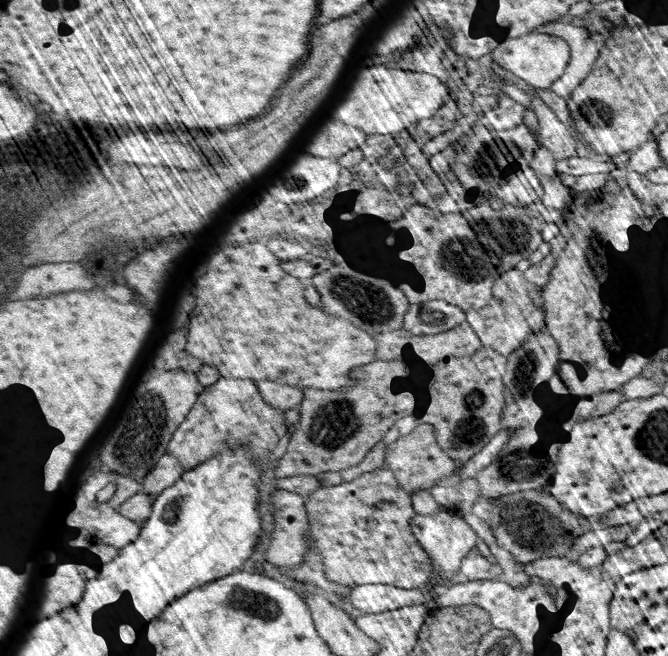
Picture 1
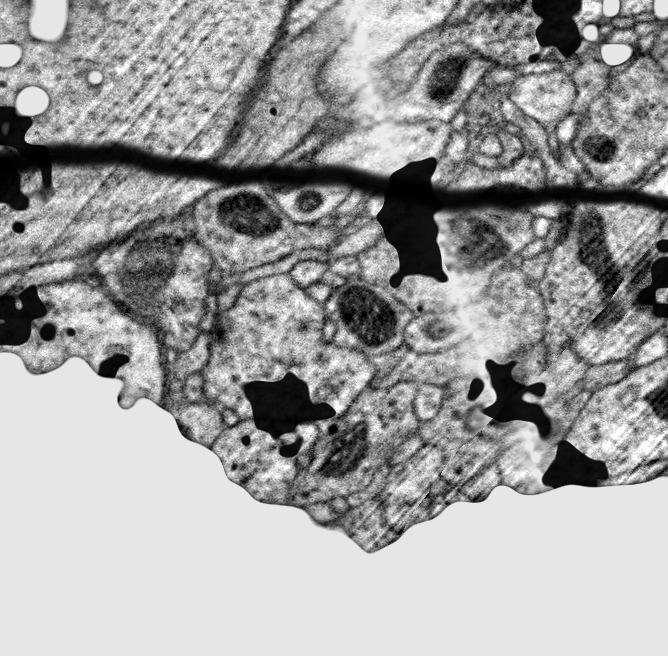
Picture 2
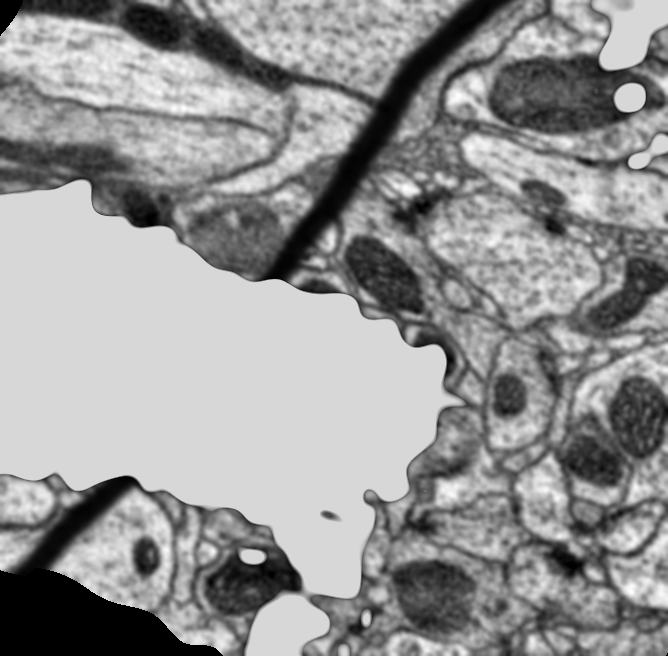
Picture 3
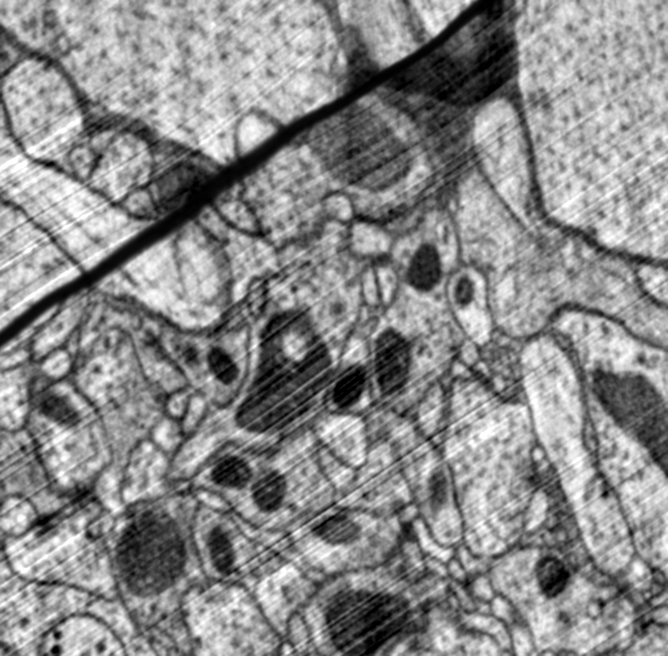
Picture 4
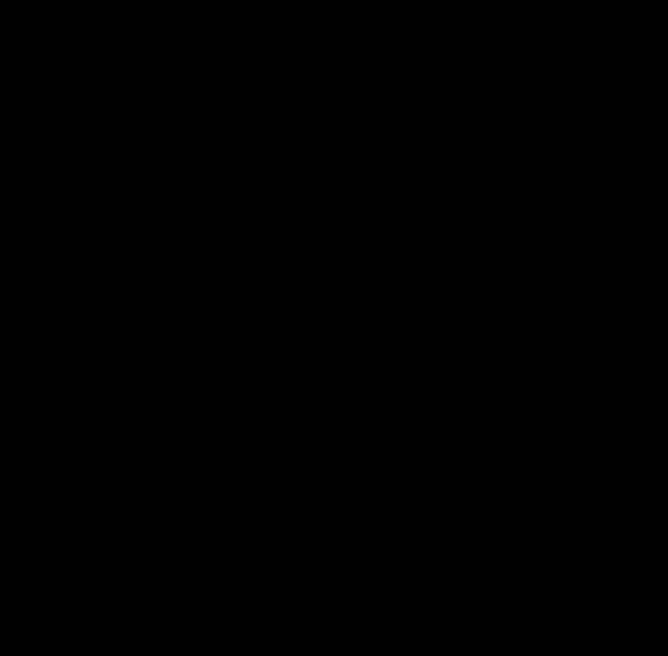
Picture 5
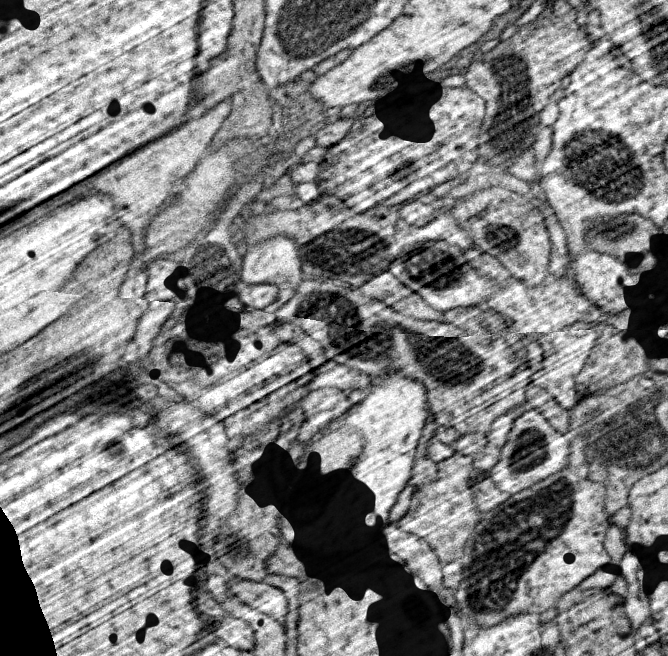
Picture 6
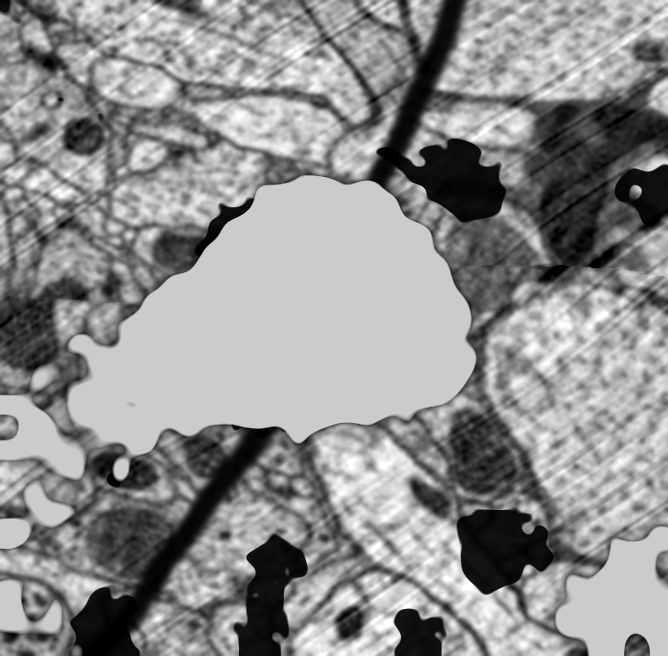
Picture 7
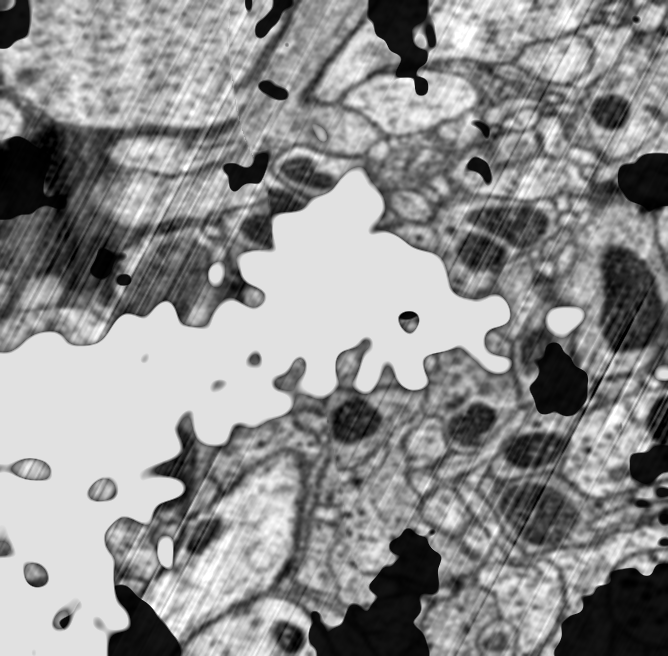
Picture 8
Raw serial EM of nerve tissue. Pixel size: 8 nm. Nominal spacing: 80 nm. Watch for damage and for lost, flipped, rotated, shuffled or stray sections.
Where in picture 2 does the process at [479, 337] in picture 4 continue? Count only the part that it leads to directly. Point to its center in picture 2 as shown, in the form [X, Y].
[310, 193]

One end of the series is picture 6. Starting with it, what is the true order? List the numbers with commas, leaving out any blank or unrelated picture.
6, 3, 4, 7, 8, 1, 2

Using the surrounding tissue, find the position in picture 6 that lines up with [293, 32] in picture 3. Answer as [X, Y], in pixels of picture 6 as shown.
[47, 156]

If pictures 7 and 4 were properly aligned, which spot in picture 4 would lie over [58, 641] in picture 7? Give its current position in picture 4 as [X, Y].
[61, 636]

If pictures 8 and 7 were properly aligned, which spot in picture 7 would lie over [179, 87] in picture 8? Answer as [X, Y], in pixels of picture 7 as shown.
[482, 57]

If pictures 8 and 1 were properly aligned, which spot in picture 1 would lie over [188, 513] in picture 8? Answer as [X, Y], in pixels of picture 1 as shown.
[159, 481]

